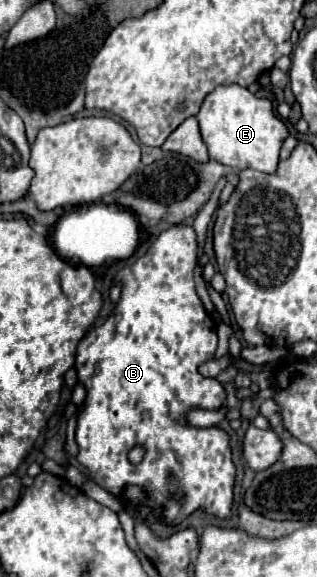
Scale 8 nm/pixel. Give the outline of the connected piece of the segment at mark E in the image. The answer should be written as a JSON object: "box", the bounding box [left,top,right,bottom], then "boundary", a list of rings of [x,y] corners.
{"box":[197,84,289,172],"boundary":[[[231,84],[217,86],[201,104],[197,114],[203,142],[207,144],[209,158],[223,162],[231,168],[253,168],[261,172],[275,172],[279,162],[281,140],[289,134],[281,118],[275,116],[273,106],[265,98],[255,98],[247,88]]]}

